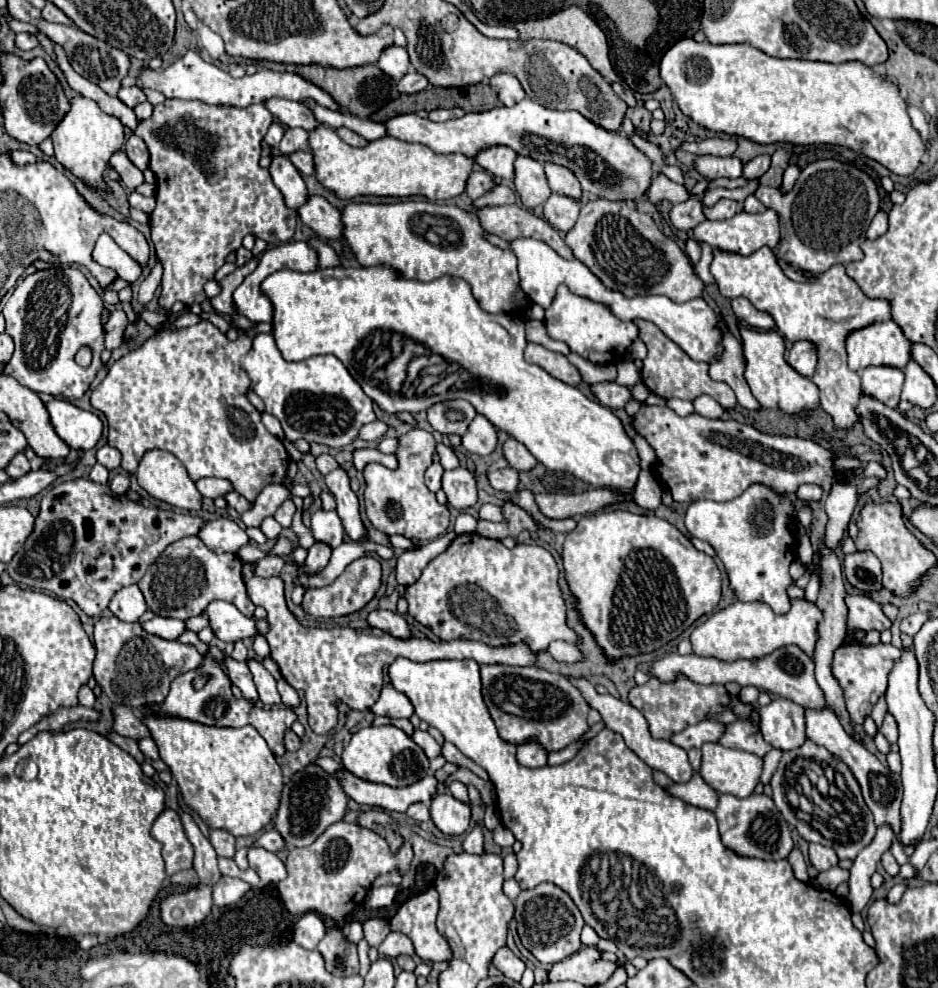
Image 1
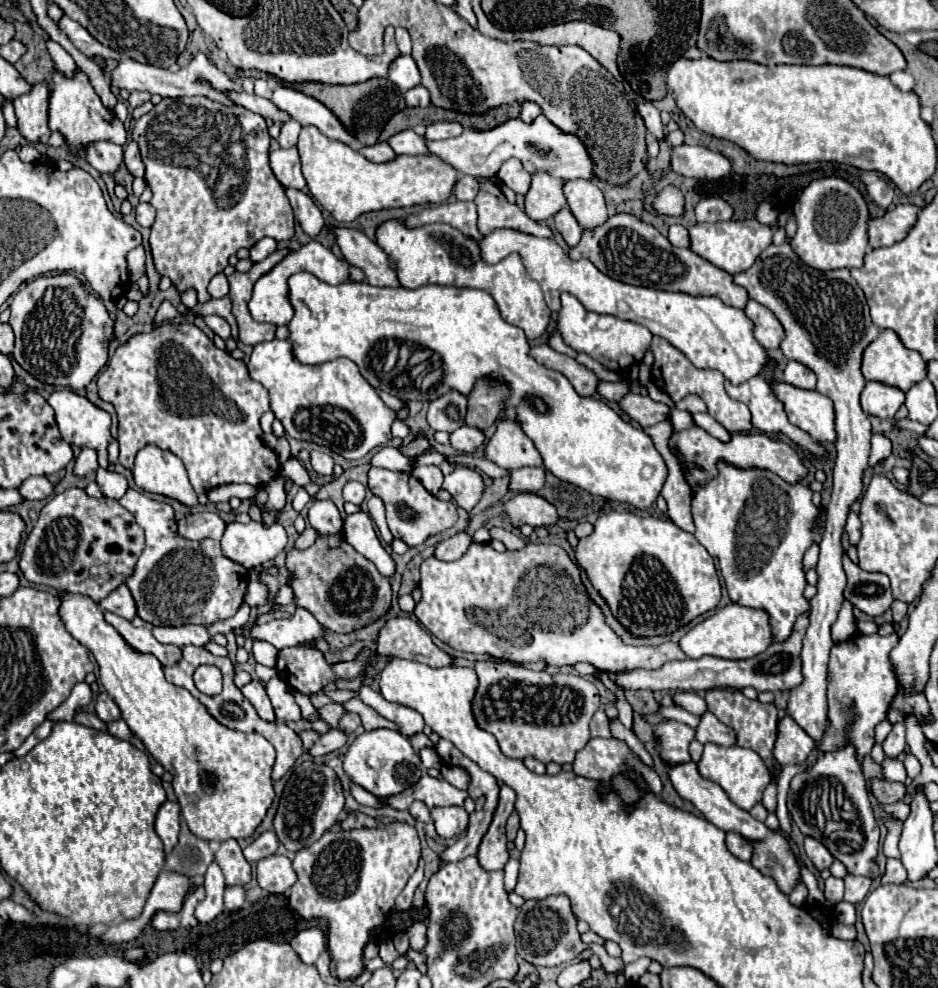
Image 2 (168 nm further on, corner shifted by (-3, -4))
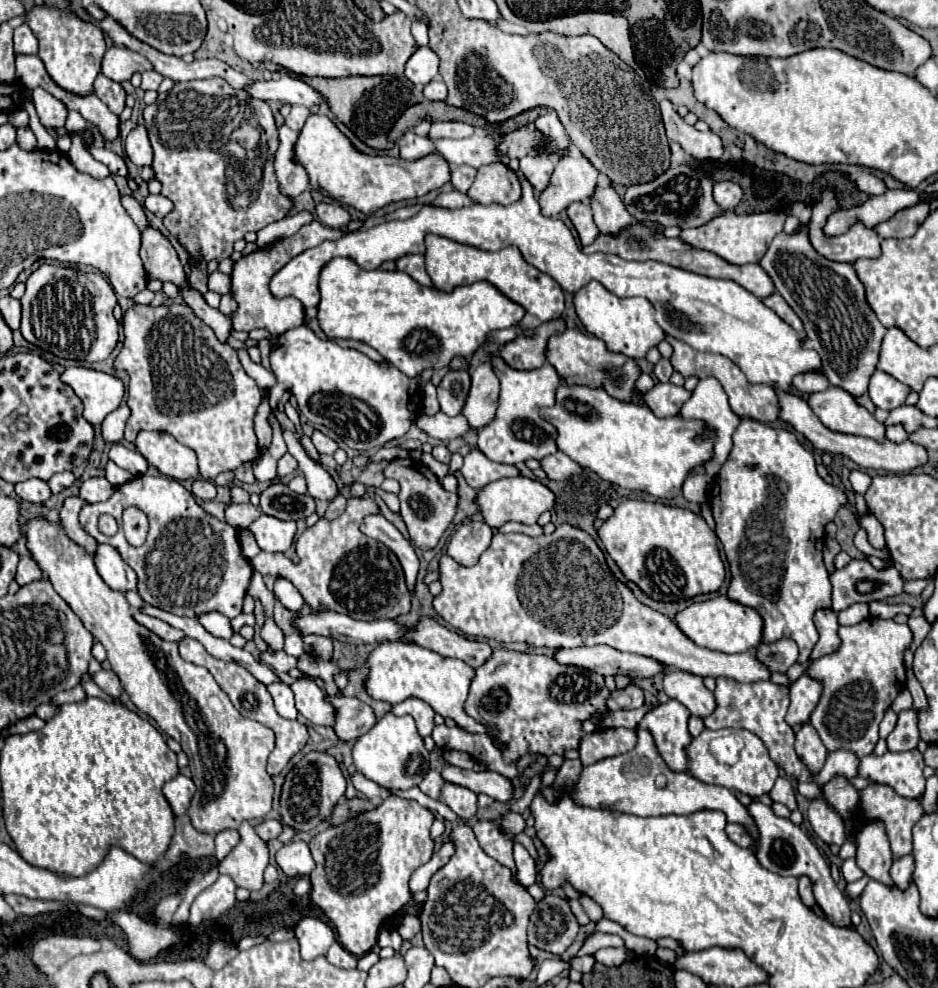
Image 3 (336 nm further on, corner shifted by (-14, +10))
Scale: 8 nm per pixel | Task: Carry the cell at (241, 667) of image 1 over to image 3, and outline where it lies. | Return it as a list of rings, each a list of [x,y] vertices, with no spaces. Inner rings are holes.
[[[275,682],[275,684],[271,684],[267,690],[269,690],[269,694],[273,696],[275,708],[277,708],[277,712],[279,712],[283,718],[295,720],[295,718],[299,716],[297,708],[295,708],[295,700],[293,700],[293,698],[295,698],[295,696],[293,696],[293,690],[291,690],[287,684]]]

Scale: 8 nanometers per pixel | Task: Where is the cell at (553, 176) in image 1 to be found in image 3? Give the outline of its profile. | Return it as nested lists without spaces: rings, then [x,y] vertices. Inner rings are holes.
[[[611,186],[595,190],[595,194],[591,196],[591,208],[601,234],[617,236],[621,230],[627,230],[635,224],[635,220],[631,218],[631,214],[627,214],[621,198]]]

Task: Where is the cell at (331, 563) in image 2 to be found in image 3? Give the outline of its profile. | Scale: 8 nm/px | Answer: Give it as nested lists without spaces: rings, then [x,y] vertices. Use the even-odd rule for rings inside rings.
[[[349,498],[345,512],[335,518],[319,518],[319,522],[313,528],[307,528],[299,540],[297,540],[297,556],[299,562],[293,564],[289,558],[283,558],[283,554],[273,554],[273,552],[261,552],[255,558],[249,560],[253,570],[261,574],[271,574],[271,576],[283,576],[289,582],[295,584],[295,588],[301,592],[303,600],[309,604],[311,610],[321,612],[321,610],[333,610],[339,614],[347,614],[355,620],[381,620],[381,618],[397,618],[401,614],[407,614],[411,610],[411,596],[405,586],[405,576],[401,570],[401,564],[397,556],[381,542],[367,538],[359,526],[367,514],[379,514],[379,506],[373,498]]]

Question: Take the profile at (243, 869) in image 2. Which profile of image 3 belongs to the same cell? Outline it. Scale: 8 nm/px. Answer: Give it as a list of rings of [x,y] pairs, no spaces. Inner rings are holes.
[[[243,822],[239,826],[239,832],[241,842],[219,864],[219,870],[225,864],[225,874],[231,876],[237,886],[255,892],[263,886],[263,870],[269,864],[269,850],[249,822]]]

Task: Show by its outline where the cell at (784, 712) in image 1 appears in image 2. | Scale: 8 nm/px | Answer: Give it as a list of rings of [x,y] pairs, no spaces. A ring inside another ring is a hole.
[[[786,714],[778,720],[772,754],[780,764],[800,764],[808,758],[812,748],[812,738],[792,720],[792,716]]]

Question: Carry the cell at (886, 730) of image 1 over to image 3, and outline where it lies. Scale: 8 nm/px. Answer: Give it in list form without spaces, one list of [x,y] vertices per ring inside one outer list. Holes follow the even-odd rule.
[[[901,710],[895,730],[887,736],[887,750],[891,752],[905,752],[915,750],[919,742],[919,730],[917,730],[917,718],[915,710]]]

